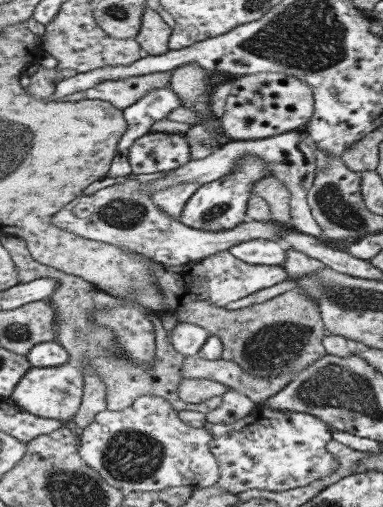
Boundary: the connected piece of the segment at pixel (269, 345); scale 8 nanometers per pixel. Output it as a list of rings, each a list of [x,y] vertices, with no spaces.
[[[297,288],[285,291],[264,304],[236,310],[216,307],[203,299],[196,301],[189,298],[180,303],[177,311],[176,316],[160,314],[162,327],[170,343],[172,330],[178,322],[198,325],[221,339],[224,346],[222,359],[235,361],[246,373],[256,377],[272,378],[291,371],[301,371],[327,353],[322,343],[327,331],[323,327],[319,307],[315,299],[310,299]]]

